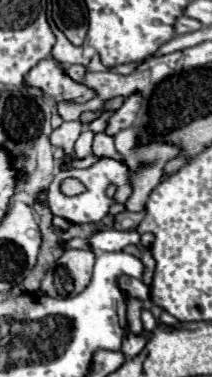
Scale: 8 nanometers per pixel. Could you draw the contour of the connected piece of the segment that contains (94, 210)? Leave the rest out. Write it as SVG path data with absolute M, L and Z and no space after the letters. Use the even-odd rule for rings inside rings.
M100 158L92 168L86 168L86 170L64 170L64 172L58 172L54 176L54 180L50 182L50 188L48 188L48 202L50 202L50 210L56 214L56 216L62 216L66 218L68 222L74 222L74 224L86 224L86 222L100 222L106 214L108 214L108 208L112 202L126 202L126 198L130 196L132 188L130 188L130 170L116 162L116 160L110 160L110 158ZM66 178L76 178L80 180L84 186L86 186L86 192L82 194L76 194L76 196L64 196L60 192L60 184L66 180ZM110 184L116 184L118 190L116 190L116 196L114 200L106 196L106 188Z

